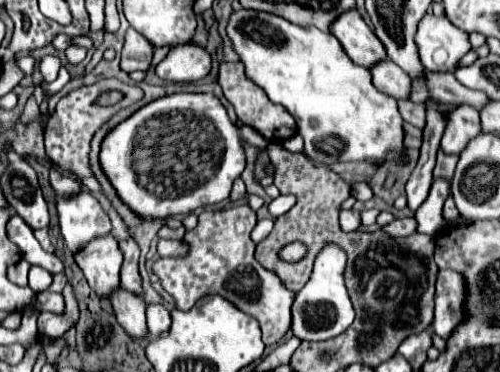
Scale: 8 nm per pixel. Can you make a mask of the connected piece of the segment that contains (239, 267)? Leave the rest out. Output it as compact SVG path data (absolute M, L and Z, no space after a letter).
M231 206L231 208L217 210L217 212L201 212L199 224L183 236L183 242L189 246L189 252L185 256L177 256L177 258L175 256L159 258L151 270L161 280L161 286L165 288L165 292L169 292L175 298L175 304L179 310L187 312L195 306L195 302L199 298L203 298L207 294L219 294L219 296L227 298L229 302L233 302L239 310L257 318L261 324L263 342L267 346L271 346L271 344L277 344L289 330L289 312L291 312L291 304L295 300L295 292L289 292L281 284L281 280L277 280L277 276L273 276L273 272L265 270L255 260L255 256L253 256L255 242L251 240L251 230L255 228L255 224L257 224L255 212L249 206L237 206L237 208Z

